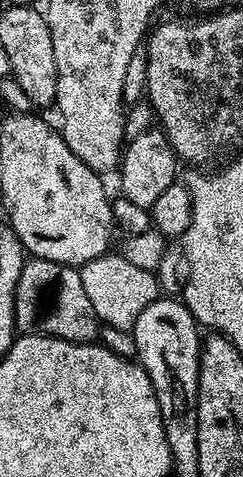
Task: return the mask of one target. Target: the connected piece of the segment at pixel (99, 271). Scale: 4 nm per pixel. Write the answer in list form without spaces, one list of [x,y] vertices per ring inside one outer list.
[[[103,255],[96,260],[79,268],[81,282],[92,301],[93,310],[96,311],[99,322],[114,329],[131,330],[140,311],[151,302],[159,300],[161,288],[158,286],[156,275],[145,266],[136,265],[124,255],[110,257]]]

